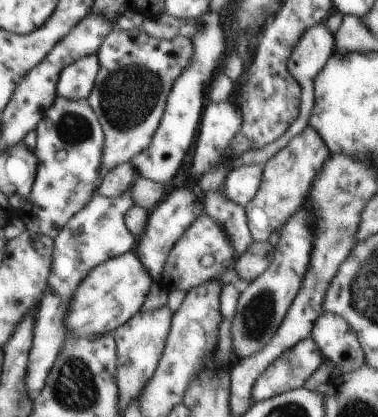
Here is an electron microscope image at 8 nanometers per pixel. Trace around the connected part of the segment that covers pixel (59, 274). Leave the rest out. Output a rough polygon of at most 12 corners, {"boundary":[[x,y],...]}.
{"boundary":[[129,191],[95,193],[54,239],[24,379],[35,397],[94,267],[133,249]]}

